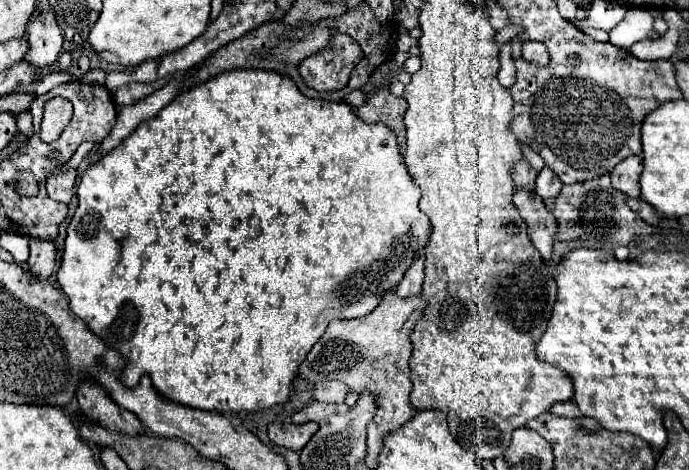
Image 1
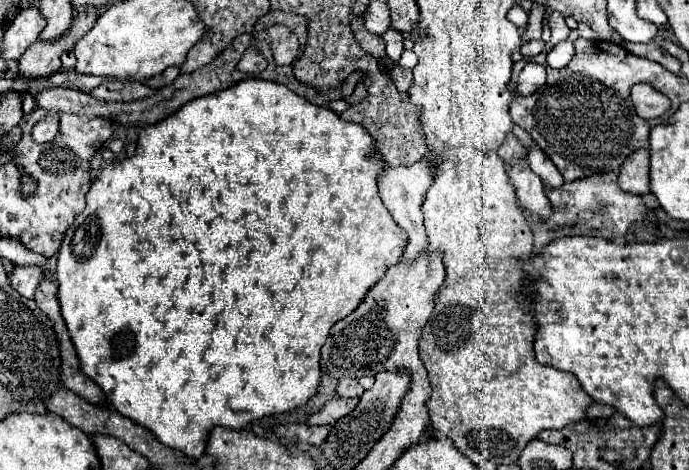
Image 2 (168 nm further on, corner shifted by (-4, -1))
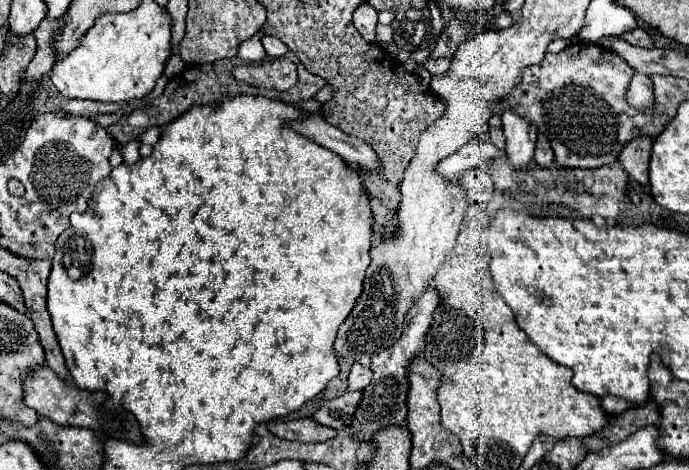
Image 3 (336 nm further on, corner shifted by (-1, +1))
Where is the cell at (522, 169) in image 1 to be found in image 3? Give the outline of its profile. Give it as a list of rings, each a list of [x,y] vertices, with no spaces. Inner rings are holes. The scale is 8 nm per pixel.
[[[493,115],[493,117],[489,119],[489,135],[491,143],[495,143],[499,149],[505,147],[505,136],[499,115]]]

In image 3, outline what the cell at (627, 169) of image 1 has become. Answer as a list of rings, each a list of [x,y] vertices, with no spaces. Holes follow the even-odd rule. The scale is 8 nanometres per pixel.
[[[635,137],[635,141],[629,141],[629,145],[619,155],[625,171],[641,185],[649,183],[649,171],[647,169],[649,169],[651,147],[653,147],[651,137]]]

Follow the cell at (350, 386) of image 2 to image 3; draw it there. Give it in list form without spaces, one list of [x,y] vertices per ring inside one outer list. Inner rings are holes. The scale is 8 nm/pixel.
[[[353,363],[349,379],[347,379],[349,391],[361,391],[361,389],[365,389],[369,385],[369,381],[371,381],[371,375],[373,375],[373,371],[369,367],[363,367],[361,363]]]

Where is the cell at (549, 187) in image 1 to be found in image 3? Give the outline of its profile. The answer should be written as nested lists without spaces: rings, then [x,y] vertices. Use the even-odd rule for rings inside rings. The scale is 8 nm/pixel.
[[[539,135],[537,137],[537,147],[535,147],[535,163],[541,167],[547,167],[553,163],[553,153],[551,153],[551,145],[547,145],[547,137]]]

